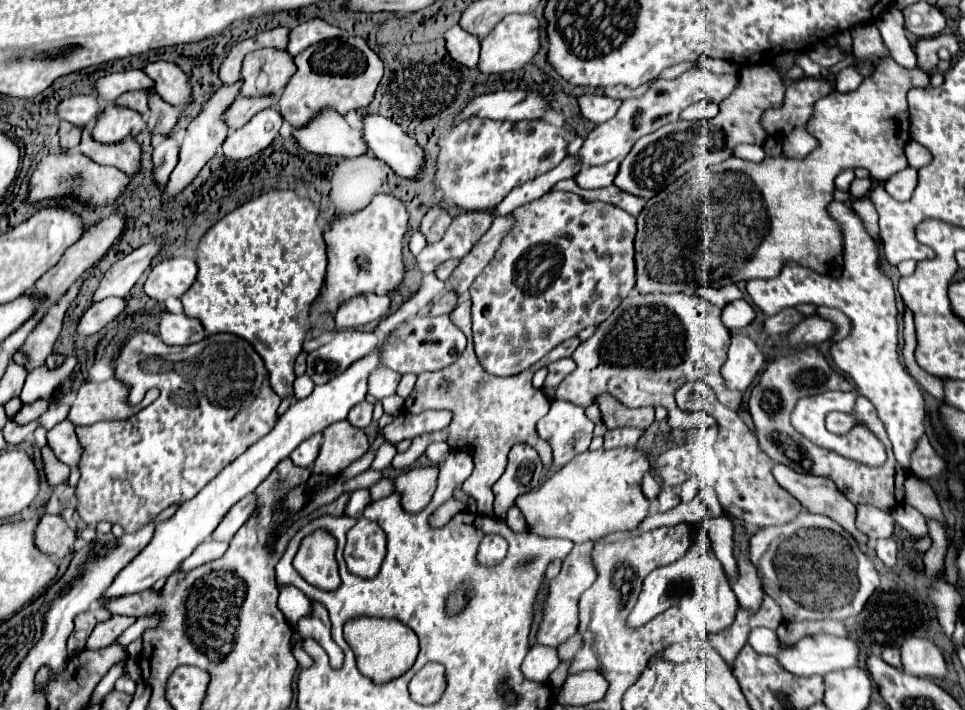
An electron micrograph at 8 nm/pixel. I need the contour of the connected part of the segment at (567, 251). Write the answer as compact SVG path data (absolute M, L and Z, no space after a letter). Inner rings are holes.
M548 192L540 200L514 210L516 226L502 240L496 258L470 288L474 350L482 368L494 376L514 376L528 370L560 342L588 326L604 322L634 290L634 234L636 220L628 212L604 204L584 202L572 192Z

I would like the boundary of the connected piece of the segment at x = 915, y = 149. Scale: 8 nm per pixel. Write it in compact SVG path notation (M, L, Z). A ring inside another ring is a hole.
M910 140L910 142L906 144L904 154L906 154L908 166L912 166L912 168L916 168L916 170L922 168L922 166L926 166L926 164L932 160L928 148L924 148L922 144L918 144L918 142L914 142L914 140Z

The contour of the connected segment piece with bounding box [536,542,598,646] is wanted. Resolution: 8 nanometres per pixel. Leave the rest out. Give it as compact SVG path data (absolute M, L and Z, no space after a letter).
M584 542L584 544L576 544L572 548L572 552L568 554L568 558L562 562L562 570L560 574L550 580L550 590L548 590L548 600L546 600L546 616L544 616L544 624L540 624L538 628L538 636L536 640L540 644L546 646L558 646L564 640L572 638L574 634L578 634L578 600L580 594L590 588L590 584L596 580L598 572L592 564L592 542Z

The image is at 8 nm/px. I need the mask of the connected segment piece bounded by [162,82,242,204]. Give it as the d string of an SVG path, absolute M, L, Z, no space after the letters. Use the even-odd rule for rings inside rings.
M242 82L238 84L232 84L232 86L222 86L218 88L212 98L208 100L208 104L204 106L204 110L198 114L196 120L190 122L188 130L186 130L186 136L182 140L182 146L180 146L180 160L176 164L176 168L172 170L170 174L170 180L164 188L164 194L162 194L162 204L168 204L172 200L176 200L176 196L196 178L196 174L202 170L202 166L216 154L216 148L226 140L226 134L228 134L228 126L224 124L222 116L224 116L224 110L232 104L232 100L238 96L238 90L240 90Z

